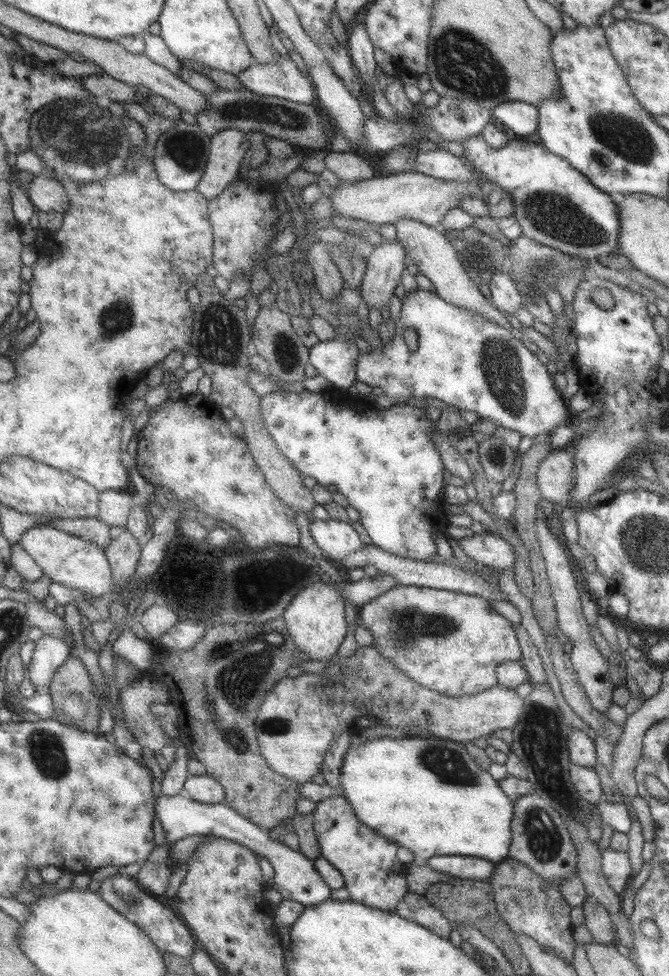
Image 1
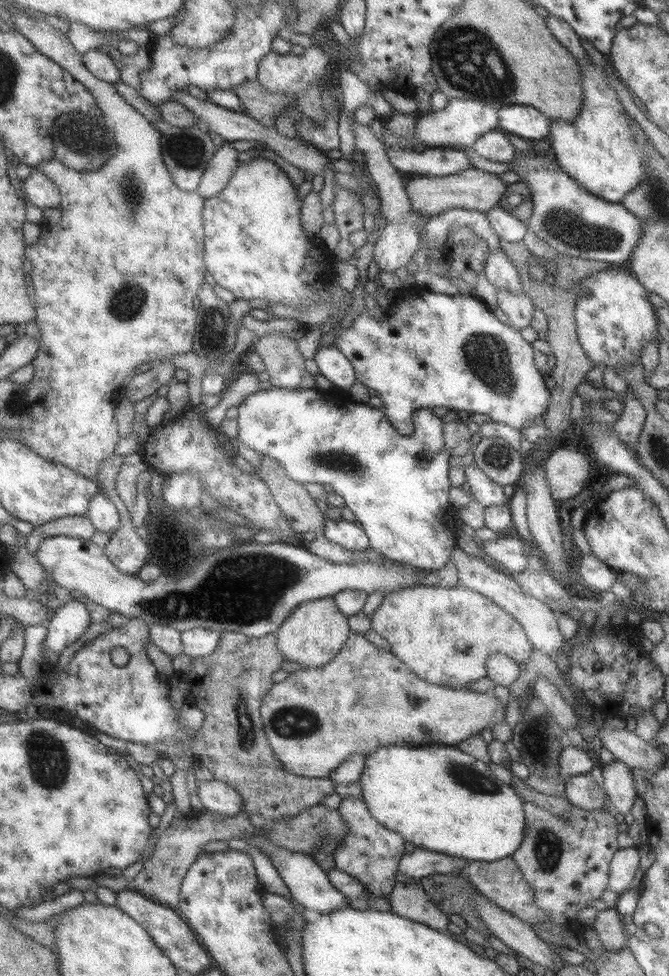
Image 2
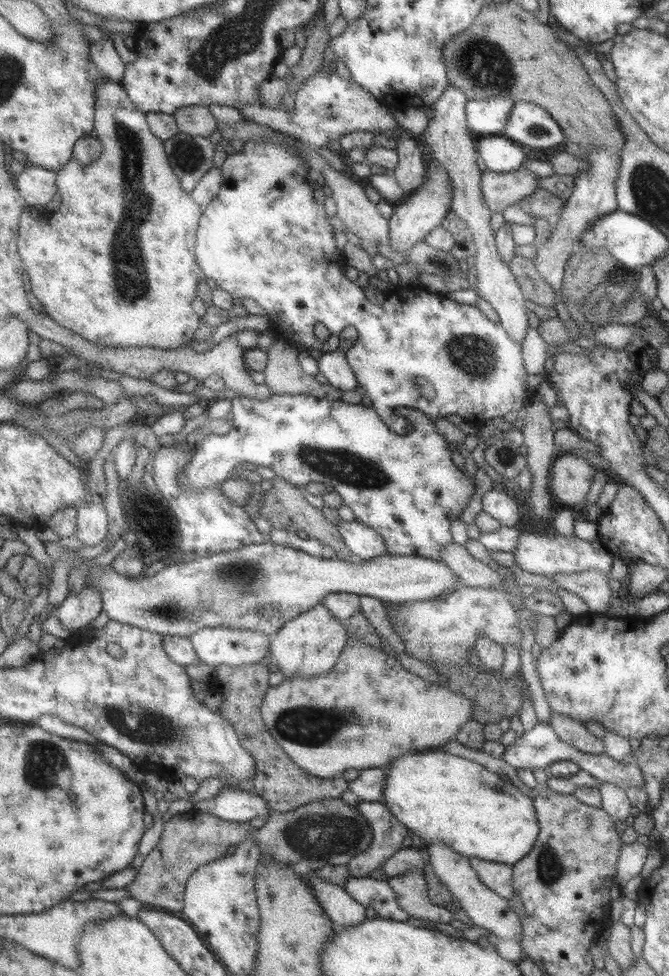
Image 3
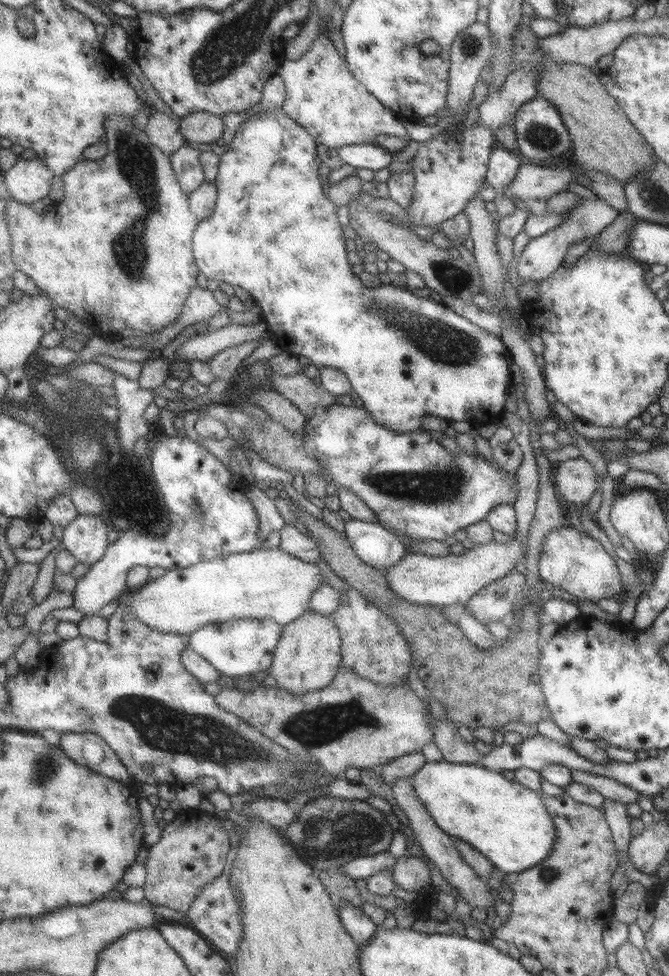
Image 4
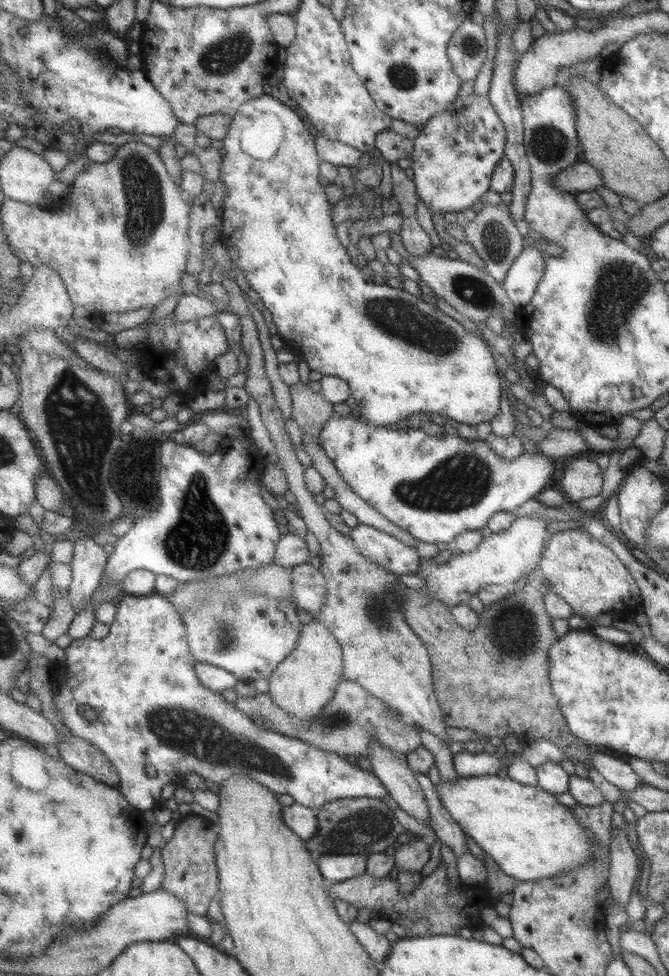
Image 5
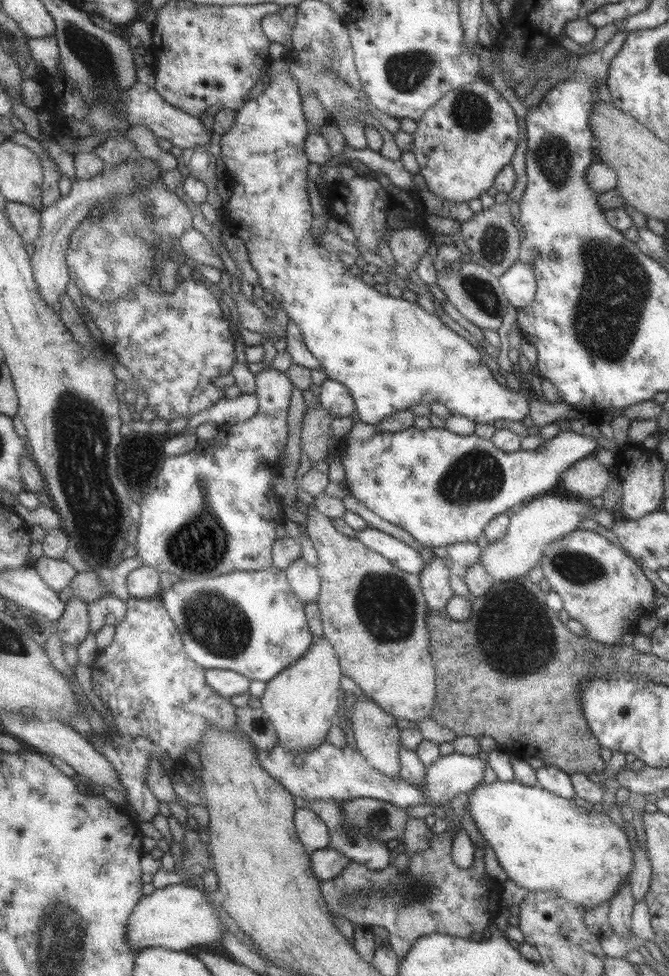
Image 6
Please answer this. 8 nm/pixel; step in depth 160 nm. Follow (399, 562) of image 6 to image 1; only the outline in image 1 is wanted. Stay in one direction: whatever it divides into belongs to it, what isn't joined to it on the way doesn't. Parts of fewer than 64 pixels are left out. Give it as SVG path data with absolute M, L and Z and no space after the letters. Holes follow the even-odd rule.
M313 519L308 524L310 536L316 547L322 550L323 556L331 563L338 562L348 554L363 547L357 532L351 527L350 522L334 519Z

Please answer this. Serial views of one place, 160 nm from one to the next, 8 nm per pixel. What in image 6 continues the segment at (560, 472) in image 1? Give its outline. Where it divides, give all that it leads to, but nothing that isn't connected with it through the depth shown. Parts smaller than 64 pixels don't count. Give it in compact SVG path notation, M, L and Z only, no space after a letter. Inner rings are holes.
M594 456L576 460L561 473L563 488L575 496L599 497L608 483L608 469Z

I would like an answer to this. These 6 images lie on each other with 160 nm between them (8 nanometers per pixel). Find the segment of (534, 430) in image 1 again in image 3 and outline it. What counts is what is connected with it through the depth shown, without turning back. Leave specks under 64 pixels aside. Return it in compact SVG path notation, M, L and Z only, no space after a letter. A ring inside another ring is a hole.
M283 134L281 139L275 139L275 141L269 141L269 143L263 141L263 139L245 141L239 152L233 152L233 154L227 155L221 164L219 168L219 172L221 172L221 187L219 187L219 191L213 197L213 200L210 200L201 208L202 211L195 234L195 260L205 278L213 279L217 288L225 290L225 292L228 292L235 299L251 298L251 300L254 300L261 306L265 310L267 318L270 320L271 328L277 330L273 331L273 336L276 339L291 342L299 351L310 351L313 349L319 350L322 353L330 353L341 350L347 364L355 375L356 383L364 390L365 395L370 398L377 416L380 416L385 426L397 435L407 434L412 429L412 424L401 416L401 414L395 412L397 408L417 408L417 410L423 412L431 420L444 417L448 414L457 414L457 416L462 417L467 422L483 426L488 426L499 421L507 412L521 413L522 408L528 403L532 395L526 386L525 378L527 378L527 374L522 363L520 344L515 342L498 322L493 322L491 319L488 319L475 304L463 304L445 297L444 294L430 293L421 285L412 287L410 290L391 290L385 295L383 303L373 304L373 302L370 302L363 295L363 289L359 287L357 282L349 280L344 276L344 257L342 256L342 251L336 248L333 228L326 221L327 215L323 211L322 203L316 202L313 199L314 191L307 184L309 167L299 157L299 153L293 147L289 147L289 138L291 137ZM315 322L321 322L323 326L326 326L329 331L327 340L319 341L315 337L313 333L313 324ZM347 326L351 326L353 330L356 330L357 337L349 346L341 346L341 332ZM413 378L425 378L426 382L432 385L433 390L431 392L418 392L417 384L413 384Z

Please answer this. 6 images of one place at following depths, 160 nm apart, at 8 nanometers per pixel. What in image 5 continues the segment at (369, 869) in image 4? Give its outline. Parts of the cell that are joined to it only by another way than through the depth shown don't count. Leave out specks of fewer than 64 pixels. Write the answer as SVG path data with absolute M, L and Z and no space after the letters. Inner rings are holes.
M321 854L316 865L328 883L337 883L365 873L365 855Z

